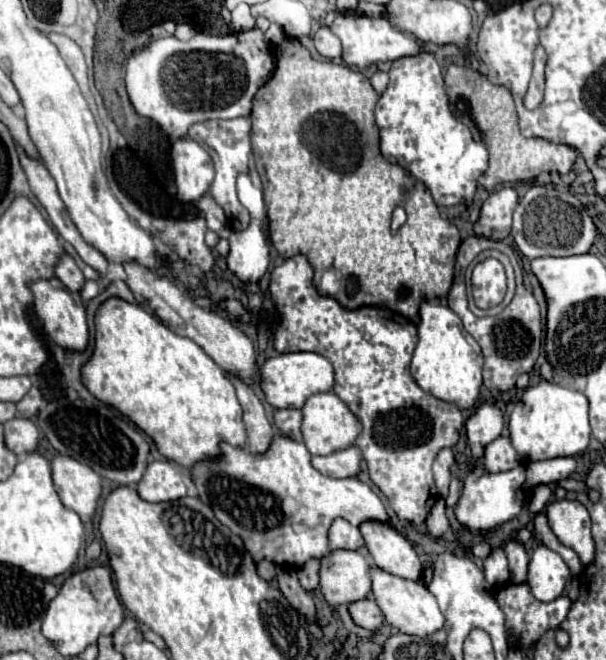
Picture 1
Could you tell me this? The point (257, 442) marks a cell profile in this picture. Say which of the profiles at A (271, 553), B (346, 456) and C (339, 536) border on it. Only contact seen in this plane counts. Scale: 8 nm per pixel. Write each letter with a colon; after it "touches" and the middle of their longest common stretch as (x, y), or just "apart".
A: touches (260, 451)
B: apart
C: apart

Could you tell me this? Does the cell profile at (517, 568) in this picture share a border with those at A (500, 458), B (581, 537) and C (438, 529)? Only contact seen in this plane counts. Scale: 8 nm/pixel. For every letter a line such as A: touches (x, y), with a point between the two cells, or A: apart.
A: apart
B: apart
C: apart

